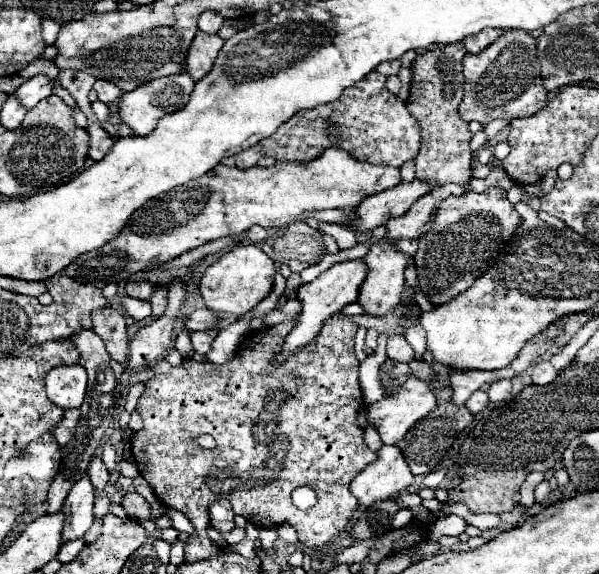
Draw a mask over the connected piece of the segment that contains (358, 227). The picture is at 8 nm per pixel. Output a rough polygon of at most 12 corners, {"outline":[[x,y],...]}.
{"outline":[[414,179],[358,205],[348,229],[368,233],[438,185]]}

